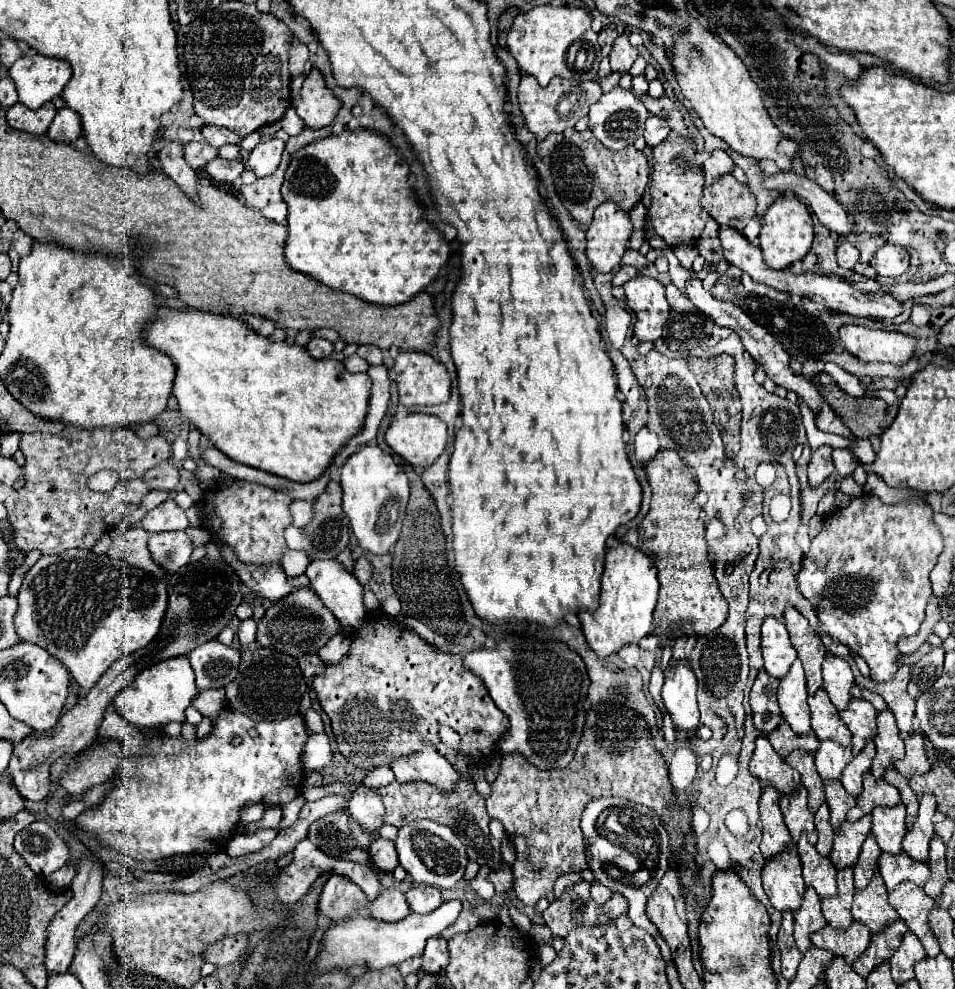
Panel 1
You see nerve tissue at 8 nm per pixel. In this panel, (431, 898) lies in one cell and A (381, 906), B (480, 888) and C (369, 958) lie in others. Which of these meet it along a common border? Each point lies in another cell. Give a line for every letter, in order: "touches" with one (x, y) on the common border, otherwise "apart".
A: touches (408, 903)
B: apart
C: touches (429, 911)

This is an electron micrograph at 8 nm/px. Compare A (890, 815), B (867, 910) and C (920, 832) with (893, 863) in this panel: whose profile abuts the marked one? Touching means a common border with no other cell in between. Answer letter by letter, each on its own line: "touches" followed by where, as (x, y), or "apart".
A: touches (891, 853)
B: touches (883, 880)
C: touches (912, 857)

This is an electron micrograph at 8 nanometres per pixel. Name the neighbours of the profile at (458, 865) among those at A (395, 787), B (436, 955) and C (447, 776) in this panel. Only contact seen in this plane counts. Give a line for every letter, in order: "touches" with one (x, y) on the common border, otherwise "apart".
A: touches (444, 825)
B: apart
C: apart

